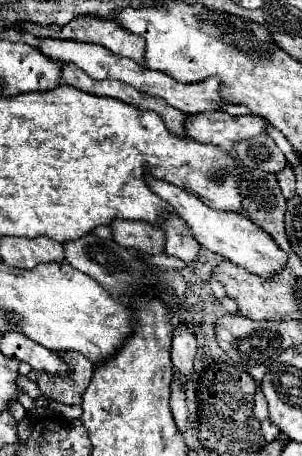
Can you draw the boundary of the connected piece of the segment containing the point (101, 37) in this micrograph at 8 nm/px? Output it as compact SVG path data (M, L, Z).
M79 17L73 19L67 27L39 27L27 23L27 31L41 39L69 39L103 45L115 55L135 59L139 65L143 65L145 59L145 41L139 35L133 35L127 29L119 27L115 21L103 23L103 19Z

